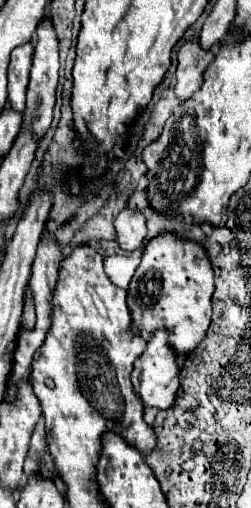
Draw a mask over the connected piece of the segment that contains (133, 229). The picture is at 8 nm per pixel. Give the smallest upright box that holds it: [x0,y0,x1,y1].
[114,208,146,250]

